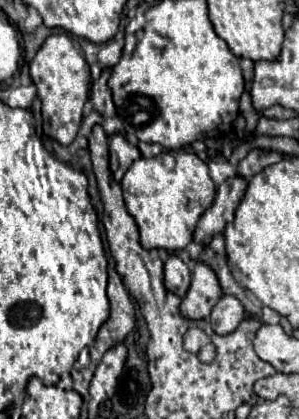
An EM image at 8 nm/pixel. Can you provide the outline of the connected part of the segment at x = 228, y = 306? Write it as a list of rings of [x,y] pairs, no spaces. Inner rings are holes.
[[[222,295],[210,315],[212,329],[218,335],[228,335],[238,327],[242,319],[244,319],[244,307],[234,295]]]

